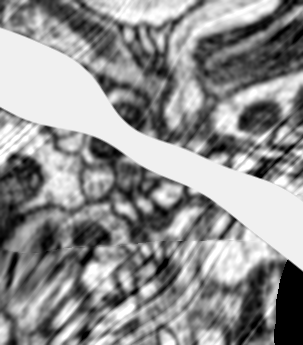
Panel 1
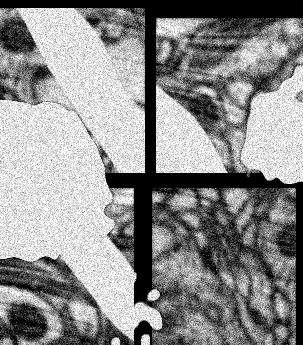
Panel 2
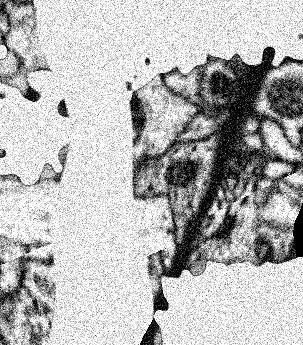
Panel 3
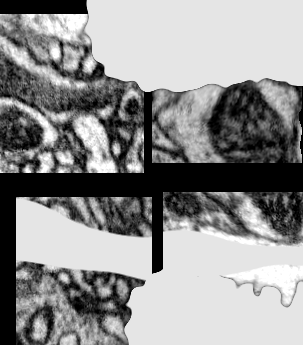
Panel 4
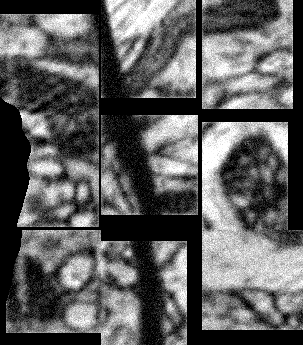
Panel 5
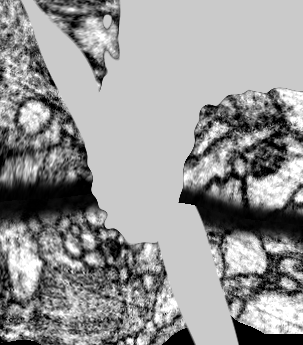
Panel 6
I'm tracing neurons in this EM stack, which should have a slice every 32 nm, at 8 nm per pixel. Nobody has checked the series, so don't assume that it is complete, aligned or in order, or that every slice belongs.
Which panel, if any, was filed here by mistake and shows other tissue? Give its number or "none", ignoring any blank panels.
6

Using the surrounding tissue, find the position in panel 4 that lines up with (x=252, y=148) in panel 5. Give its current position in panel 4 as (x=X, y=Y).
(x=244, y=102)

